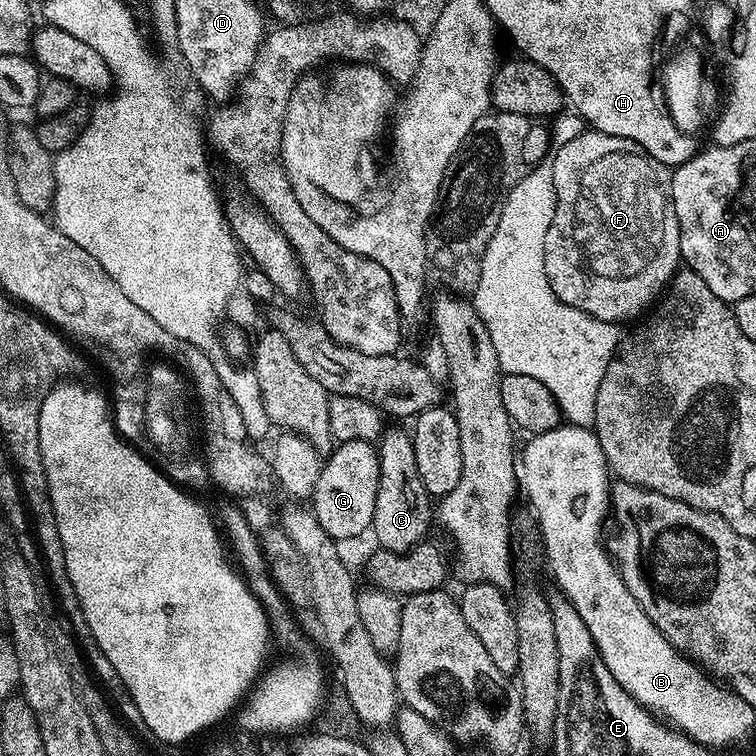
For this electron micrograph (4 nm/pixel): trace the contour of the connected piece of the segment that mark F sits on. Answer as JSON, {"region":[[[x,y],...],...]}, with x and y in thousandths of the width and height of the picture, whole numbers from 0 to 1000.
{"region":[[[775,172],[742,190],[728,212],[735,276],[720,321],[722,368],[743,399],[786,421],[827,426],[835,418],[845,419],[882,382],[902,349],[899,300],[889,271],[889,228],[870,209],[860,209],[849,193],[831,183],[812,183],[812,177]]]}

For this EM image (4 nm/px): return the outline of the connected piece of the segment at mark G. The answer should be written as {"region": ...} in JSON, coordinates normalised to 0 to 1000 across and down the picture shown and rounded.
{"region":[[[472,582],[446,586],[439,602],[427,610],[423,631],[410,657],[410,675],[421,690],[426,690],[426,701],[431,701],[440,714],[466,714],[491,700],[501,631],[503,601],[496,586]]]}

